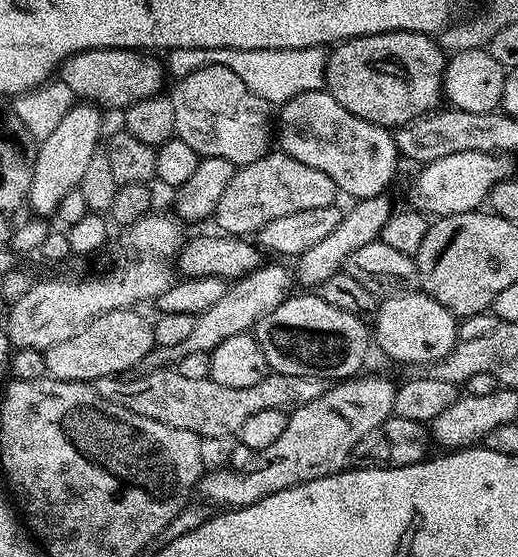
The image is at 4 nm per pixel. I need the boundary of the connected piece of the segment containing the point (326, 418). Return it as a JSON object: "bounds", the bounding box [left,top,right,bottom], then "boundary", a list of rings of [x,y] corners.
{"bounds":[197,376,396,509],"boundary":[[[362,376],[331,384],[320,399],[312,399],[312,403],[289,414],[280,439],[259,452],[259,465],[254,470],[241,475],[230,467],[203,472],[197,496],[202,496],[203,502],[218,505],[214,507],[243,509],[246,505],[260,503],[260,499],[268,495],[276,495],[276,491],[342,472],[353,458],[356,443],[360,443],[368,431],[376,431],[380,423],[387,421],[396,403],[395,382],[384,377]]]}

